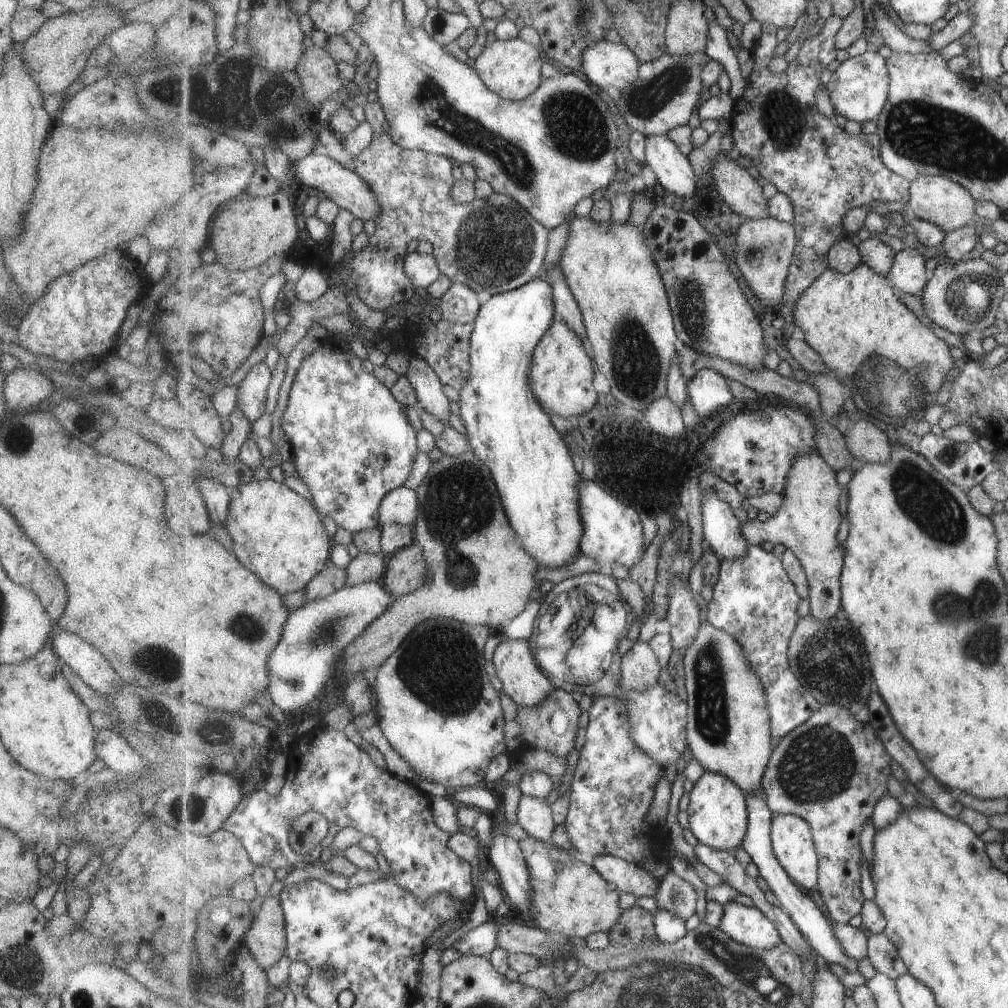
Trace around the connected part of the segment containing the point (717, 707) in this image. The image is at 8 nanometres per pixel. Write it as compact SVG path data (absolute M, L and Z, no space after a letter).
M708 620L703 622L698 634L697 640L691 645L691 648L686 652L684 658L685 666L685 685L687 688L687 702L688 702L688 746L693 752L693 757L700 762L705 770L715 771L716 773L724 774L730 779L733 779L745 792L764 791L762 788L762 780L765 771L768 770L769 761L772 758L773 742L771 742L772 724L770 723L770 706L768 703L768 692L766 691L764 682L761 680L760 674L752 667L744 646L725 629L717 628Z

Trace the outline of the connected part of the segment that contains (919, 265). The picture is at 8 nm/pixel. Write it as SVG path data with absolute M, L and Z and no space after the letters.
M903 248L896 254L890 280L896 290L919 294L930 281L925 255L917 248Z

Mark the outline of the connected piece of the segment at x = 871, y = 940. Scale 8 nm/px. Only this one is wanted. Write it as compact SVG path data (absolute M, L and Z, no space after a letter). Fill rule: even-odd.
M884 932L869 933L866 957L878 973L887 974L892 980L897 980L899 976L909 973L896 947Z

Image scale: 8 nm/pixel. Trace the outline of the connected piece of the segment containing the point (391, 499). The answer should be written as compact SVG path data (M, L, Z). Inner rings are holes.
M400 486L382 500L380 522L384 526L399 523L414 526L419 516L419 499L416 489Z

